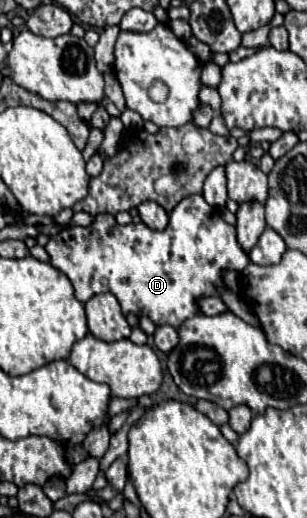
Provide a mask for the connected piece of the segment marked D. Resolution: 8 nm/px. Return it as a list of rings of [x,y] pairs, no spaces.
[[[202,195],[184,197],[172,213],[164,231],[152,231],[144,223],[118,225],[112,215],[98,215],[90,227],[66,227],[58,235],[52,235],[46,243],[50,263],[60,269],[74,285],[76,299],[86,303],[98,293],[112,293],[124,313],[148,315],[154,323],[166,323],[178,329],[186,319],[198,311],[196,299],[202,295],[214,295],[214,287],[222,285],[222,271],[242,271],[250,257],[240,249],[236,241],[236,229],[222,219],[220,209],[210,207]]]

